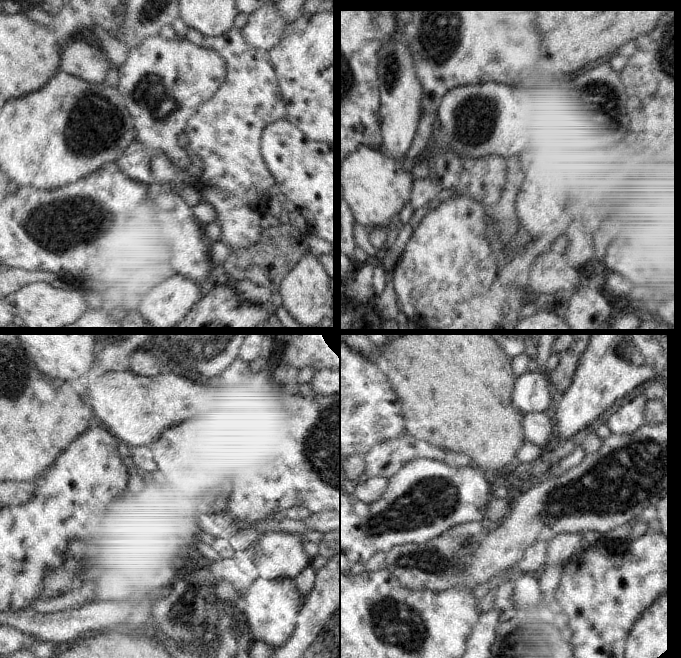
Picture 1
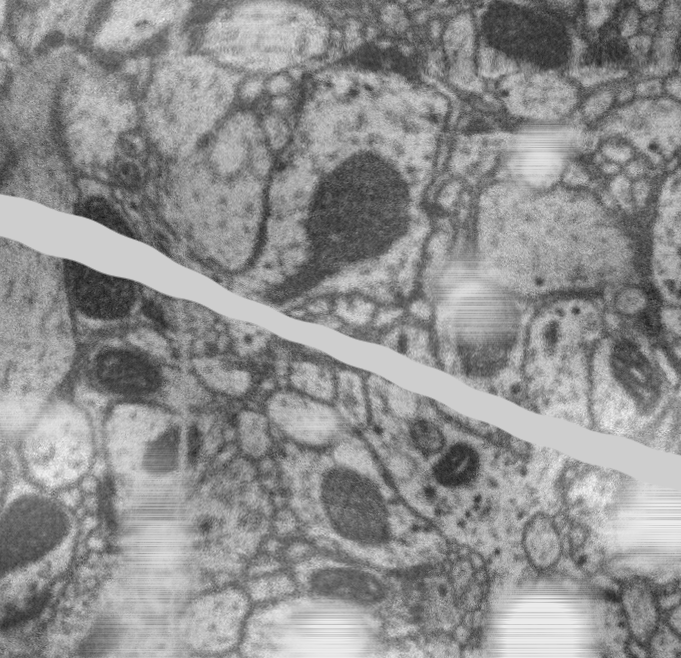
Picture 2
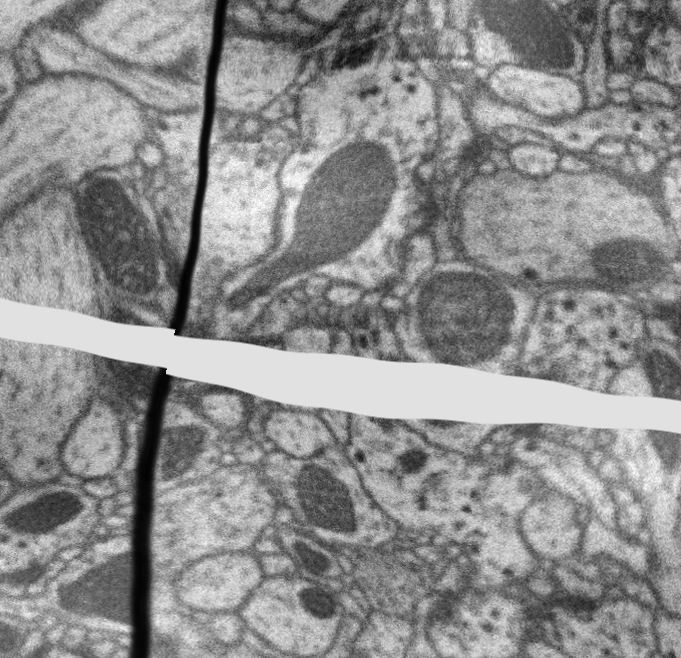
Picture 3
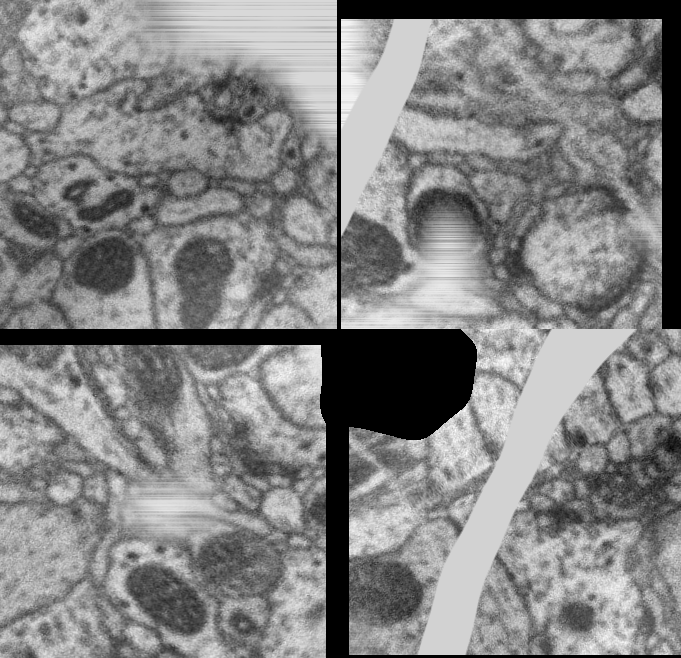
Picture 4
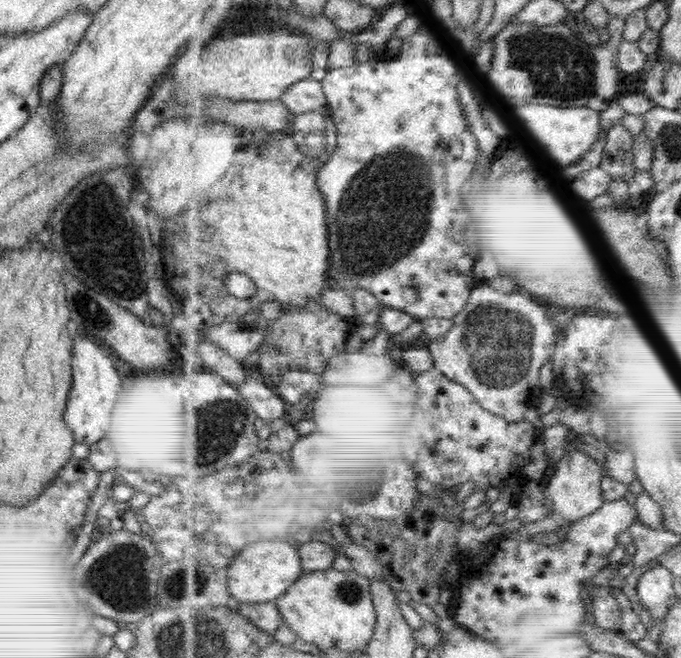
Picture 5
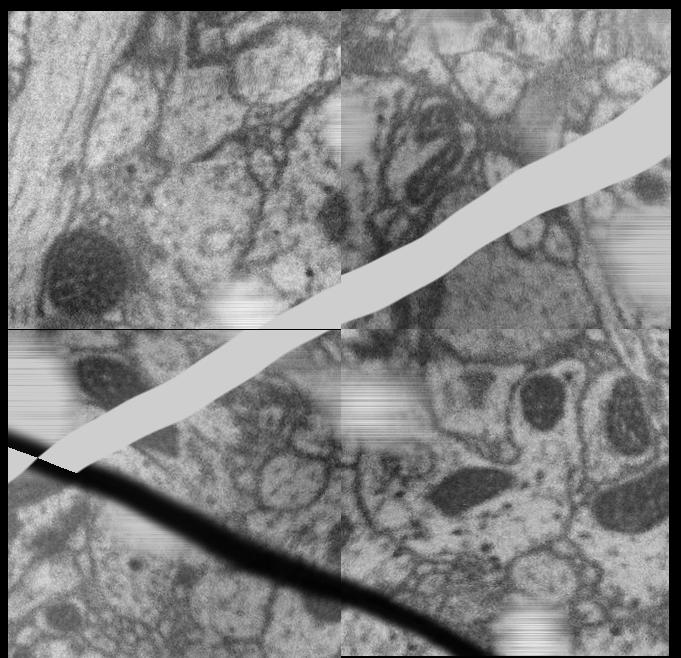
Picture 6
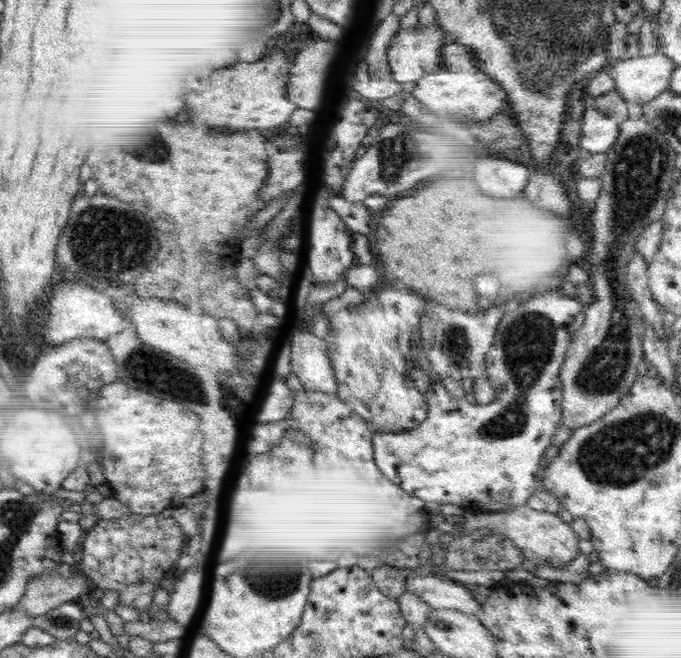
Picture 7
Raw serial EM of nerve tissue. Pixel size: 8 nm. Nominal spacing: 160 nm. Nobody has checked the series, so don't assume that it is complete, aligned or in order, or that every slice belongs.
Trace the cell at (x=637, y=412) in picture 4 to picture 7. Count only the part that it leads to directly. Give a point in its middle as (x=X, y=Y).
(x=414, y=53)

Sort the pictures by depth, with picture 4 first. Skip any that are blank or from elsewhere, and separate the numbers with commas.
4, 1, 7, 6, 2, 3, 5

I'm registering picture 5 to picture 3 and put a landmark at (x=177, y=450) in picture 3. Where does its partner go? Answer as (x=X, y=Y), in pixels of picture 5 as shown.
(x=206, y=431)

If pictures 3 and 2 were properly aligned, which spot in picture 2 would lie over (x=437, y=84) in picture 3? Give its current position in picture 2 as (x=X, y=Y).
(x=456, y=101)

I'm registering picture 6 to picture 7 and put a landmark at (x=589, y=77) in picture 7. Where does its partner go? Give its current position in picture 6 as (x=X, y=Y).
(x=566, y=76)

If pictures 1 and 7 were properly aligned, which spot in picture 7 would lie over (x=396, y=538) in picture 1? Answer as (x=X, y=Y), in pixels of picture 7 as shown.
(x=537, y=396)

